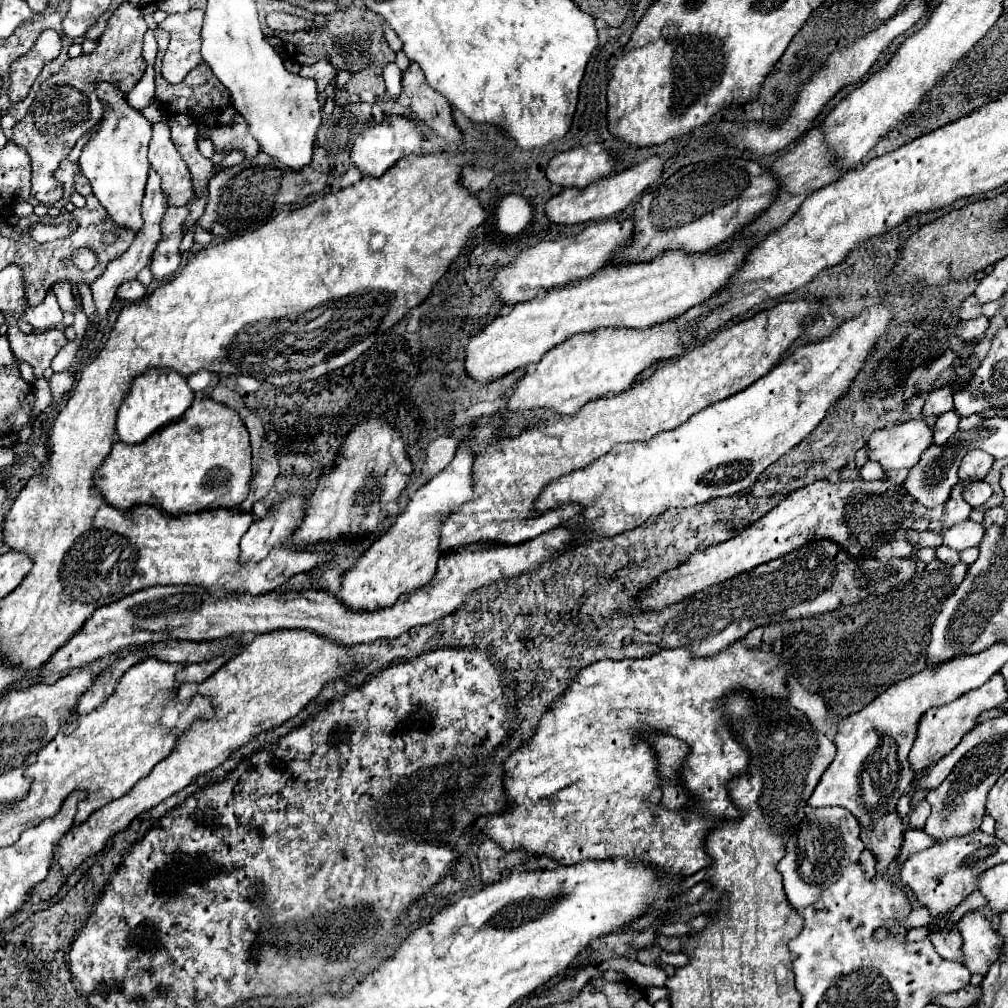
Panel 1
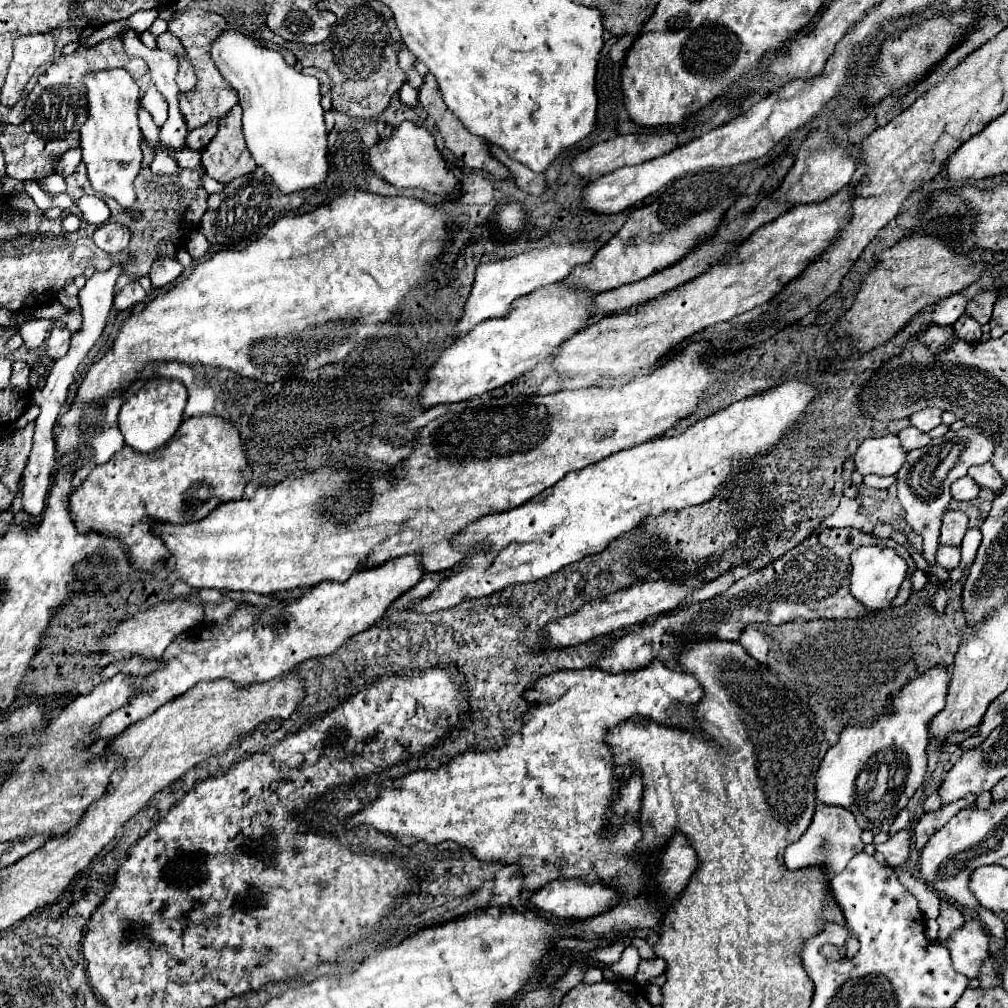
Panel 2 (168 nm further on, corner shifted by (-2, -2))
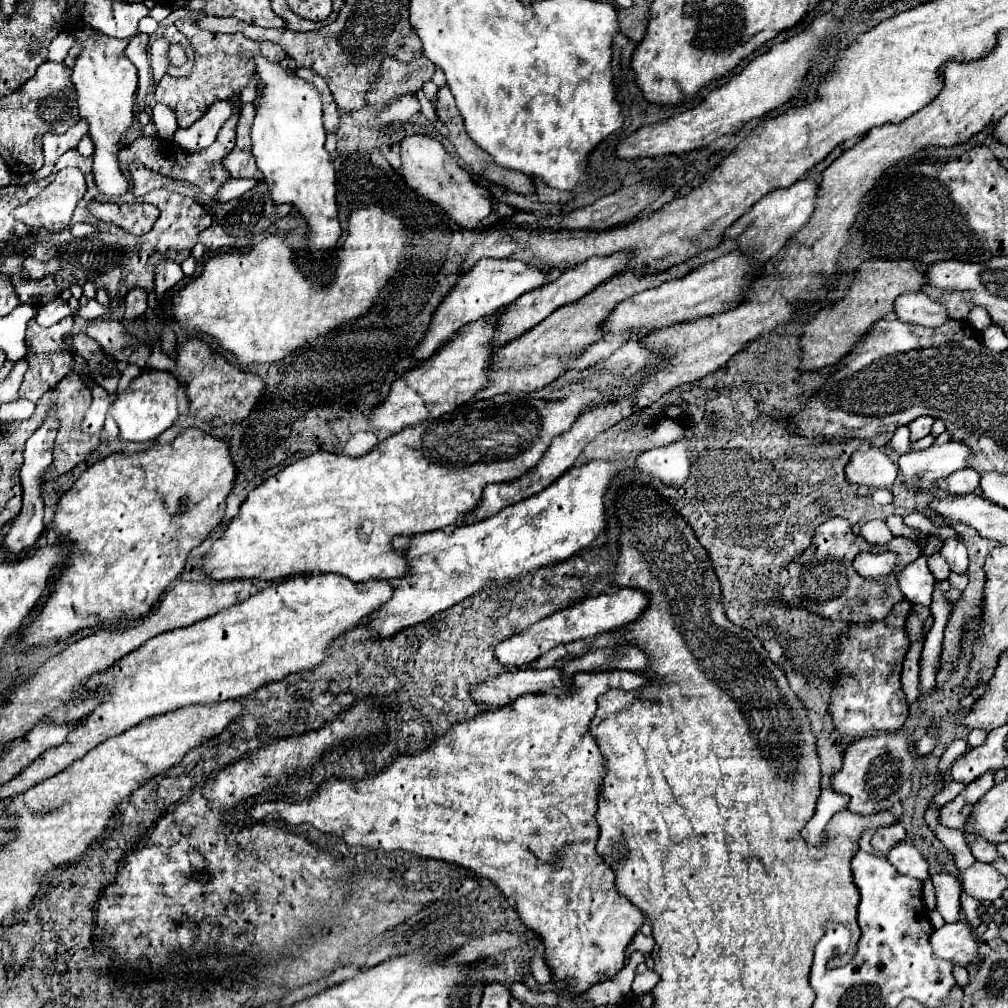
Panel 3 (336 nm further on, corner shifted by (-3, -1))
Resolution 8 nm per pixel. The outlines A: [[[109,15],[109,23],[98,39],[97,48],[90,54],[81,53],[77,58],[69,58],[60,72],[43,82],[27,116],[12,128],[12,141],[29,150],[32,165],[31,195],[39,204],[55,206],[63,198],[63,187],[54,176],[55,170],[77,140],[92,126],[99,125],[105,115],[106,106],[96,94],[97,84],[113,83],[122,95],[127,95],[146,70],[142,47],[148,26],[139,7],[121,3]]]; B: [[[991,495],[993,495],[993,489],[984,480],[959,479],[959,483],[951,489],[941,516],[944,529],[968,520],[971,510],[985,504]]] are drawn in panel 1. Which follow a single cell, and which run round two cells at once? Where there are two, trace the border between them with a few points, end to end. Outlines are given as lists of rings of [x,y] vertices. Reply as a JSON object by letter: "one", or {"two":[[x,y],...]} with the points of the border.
{"A":"one","B":{"two":[[978,482],[971,483],[961,493],[973,507]]}}

